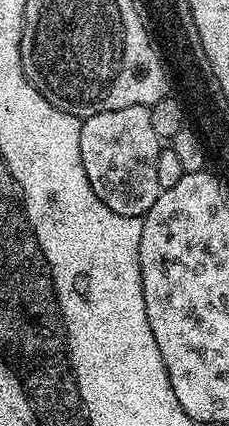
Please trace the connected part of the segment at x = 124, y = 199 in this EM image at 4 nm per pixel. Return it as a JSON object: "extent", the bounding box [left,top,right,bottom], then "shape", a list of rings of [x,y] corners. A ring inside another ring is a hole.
{"extent":[80,105,163,219],"shape":[[[128,105],[128,109],[112,109],[82,120],[80,161],[84,161],[84,173],[88,173],[92,193],[96,193],[112,213],[142,219],[148,209],[156,205],[156,197],[163,189],[156,174],[156,163],[163,146],[156,129],[152,129],[148,107]]]}

